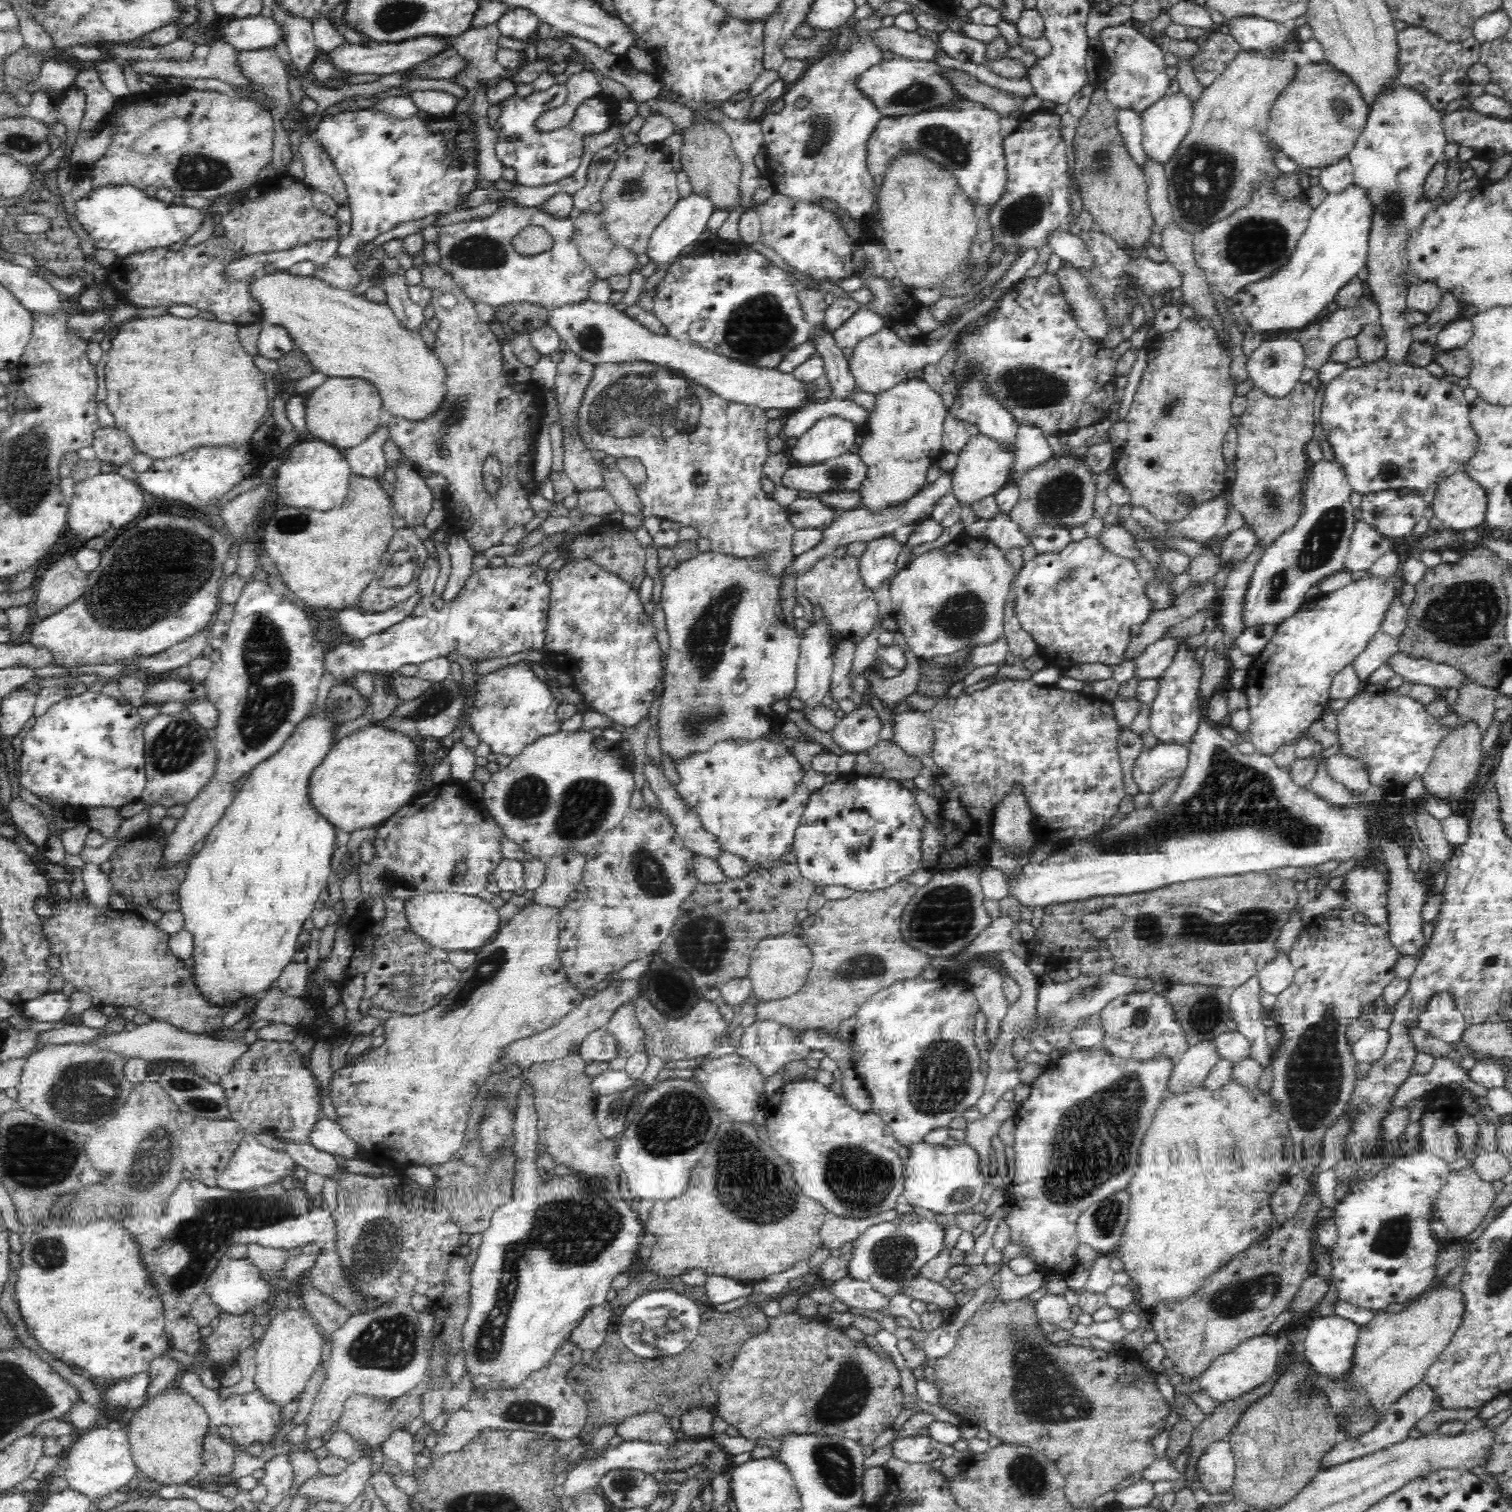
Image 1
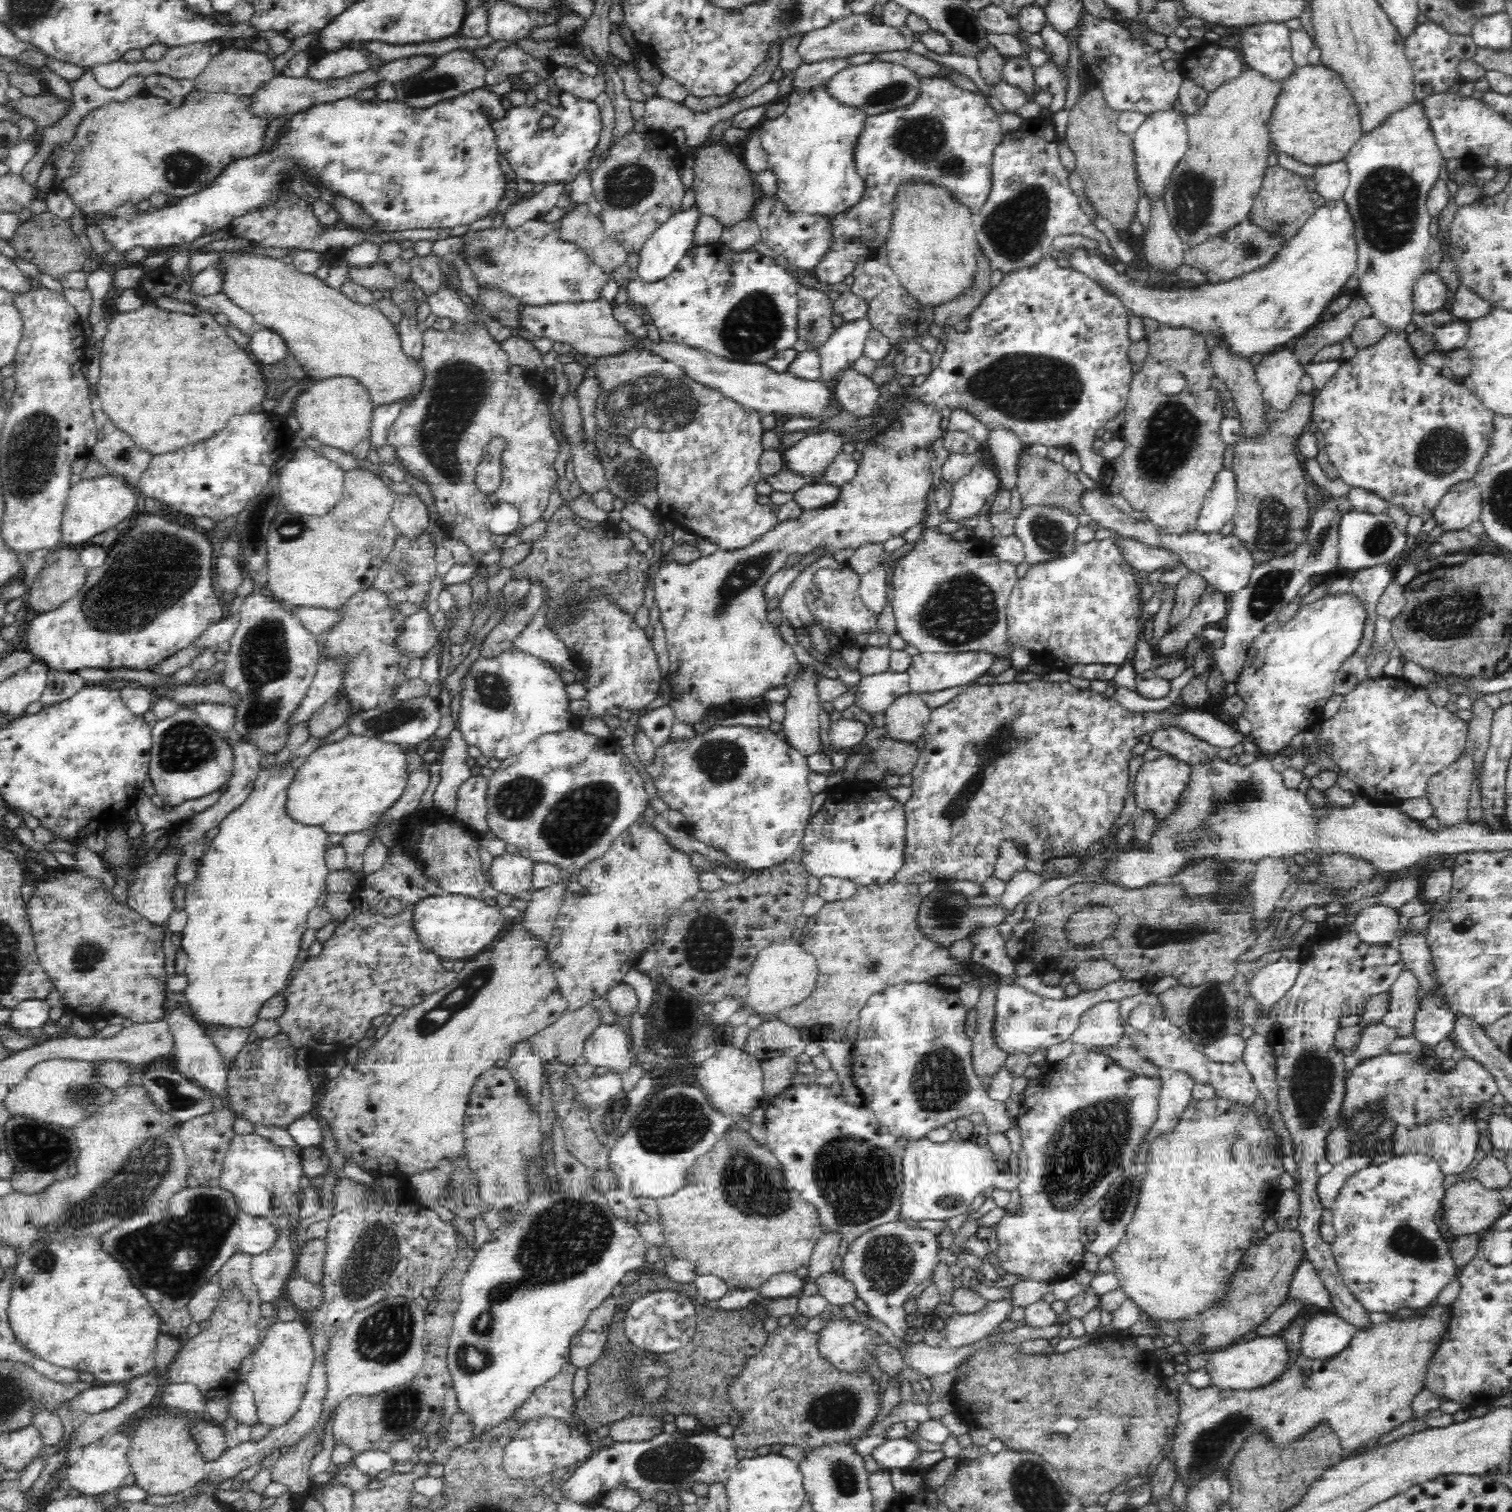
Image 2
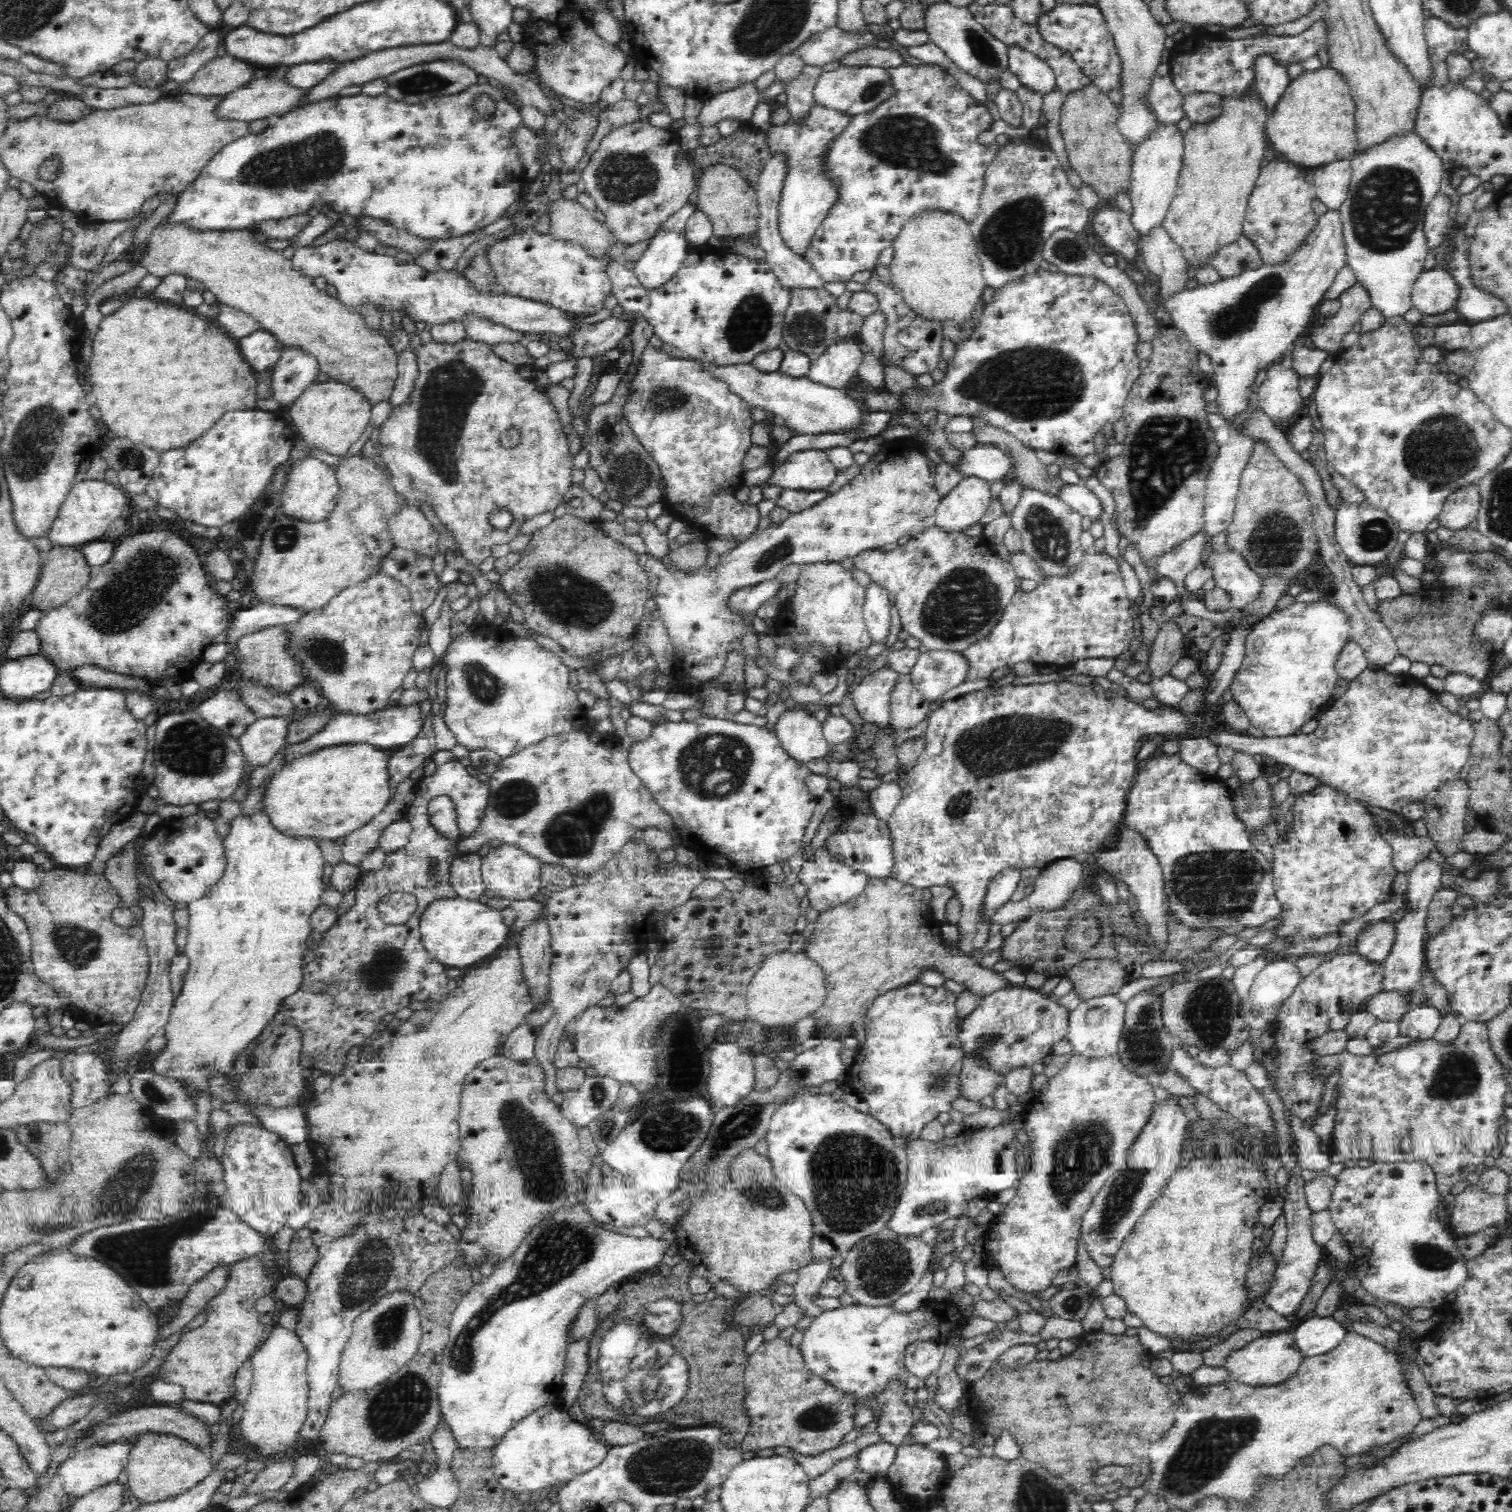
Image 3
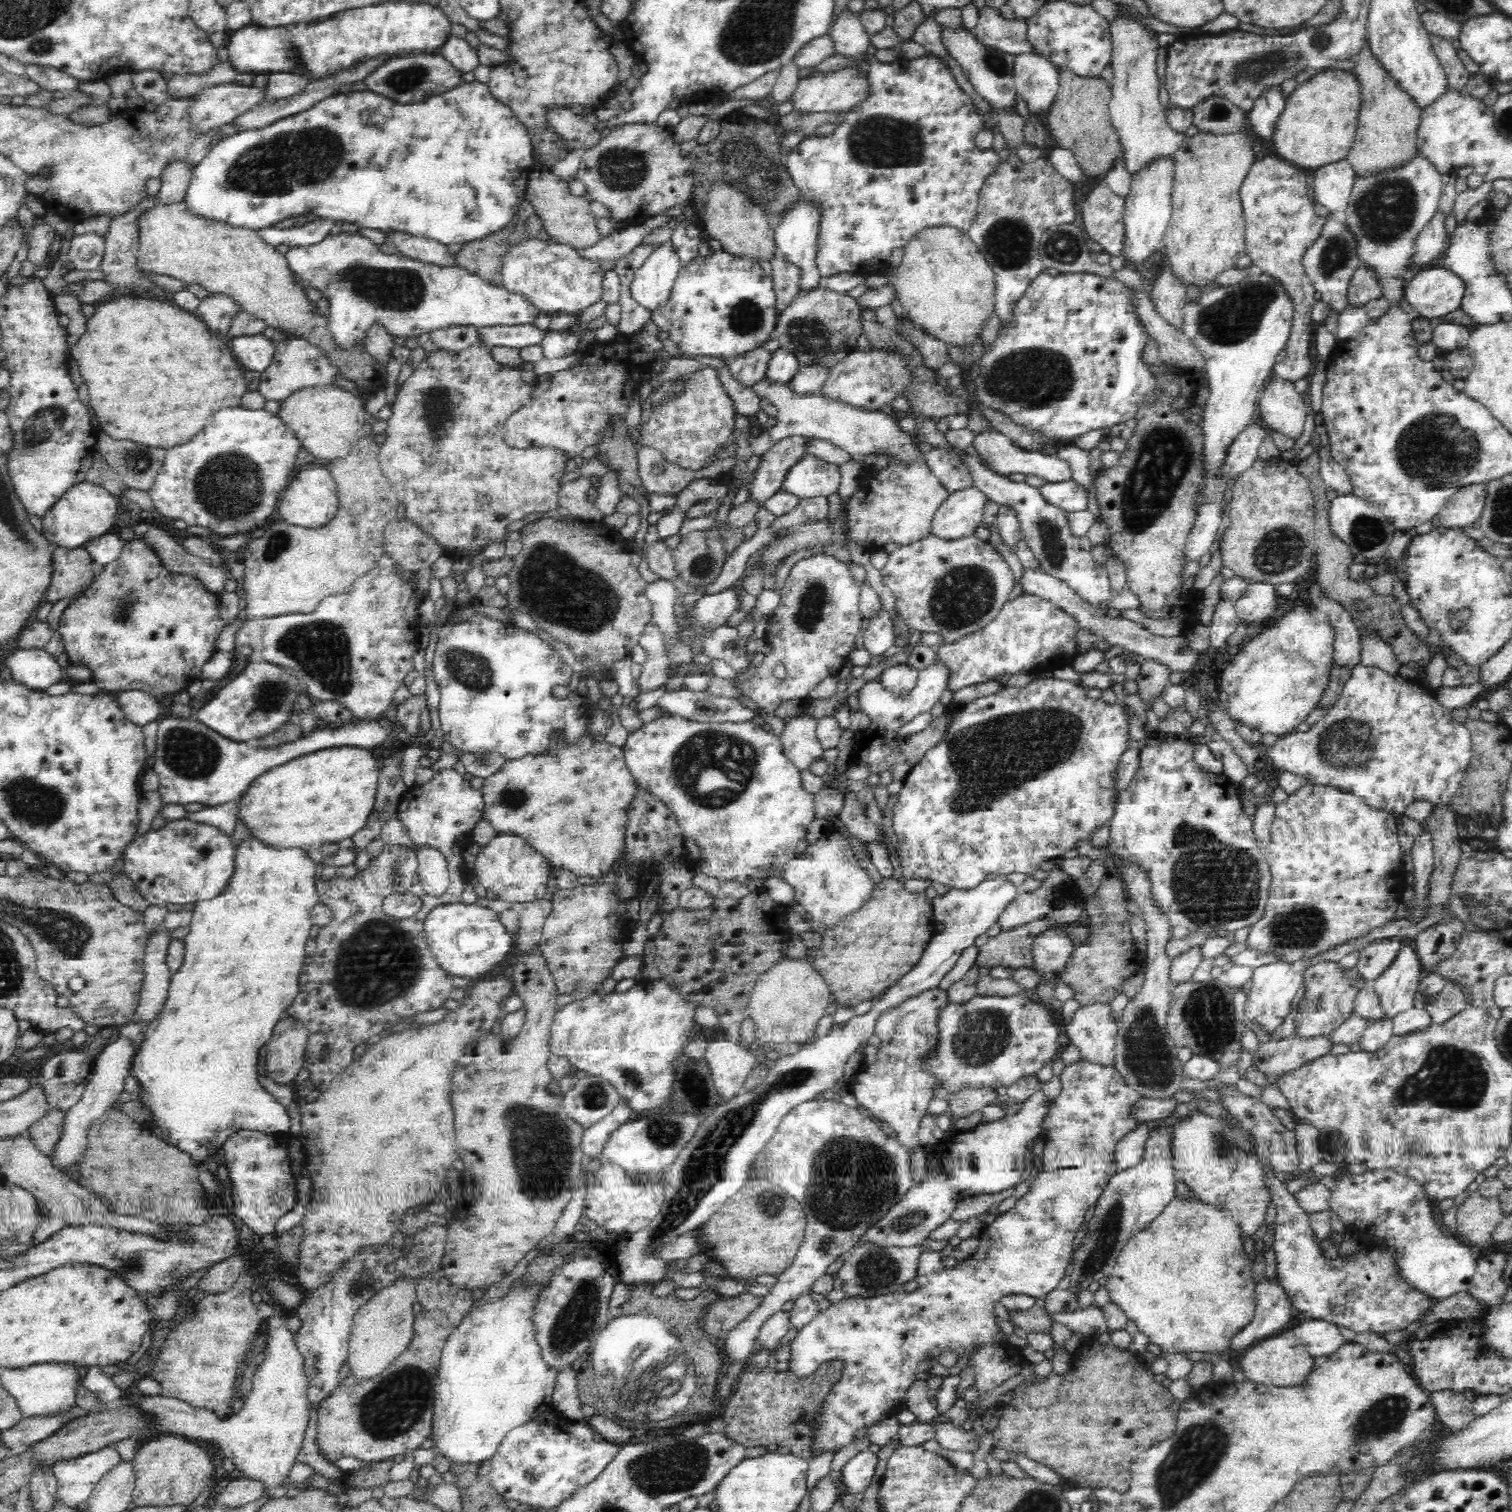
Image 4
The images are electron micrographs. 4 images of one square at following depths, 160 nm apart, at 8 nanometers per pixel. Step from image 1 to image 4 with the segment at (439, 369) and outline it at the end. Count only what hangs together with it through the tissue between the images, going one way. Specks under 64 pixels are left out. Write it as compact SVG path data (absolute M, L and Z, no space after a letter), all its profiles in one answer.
M183 202L164 206L158 204L150 208L144 216L140 216L140 245L135 265L144 273L164 274L187 285L199 284L211 295L222 294L230 297L238 309L244 313L262 320L268 332L276 331L288 334L289 339L302 339L312 347L320 349L320 353L328 359L332 368L336 369L341 377L356 384L358 392L373 395L384 390L386 385L387 368L385 364L373 358L365 348L365 341L360 339L354 348L345 350L336 343L334 334L329 330L330 314L318 314L317 302L310 302L305 288L297 284L294 271L290 270L286 255L279 253L275 246L266 244L256 230L246 228L232 228L228 224L206 220L187 212Z

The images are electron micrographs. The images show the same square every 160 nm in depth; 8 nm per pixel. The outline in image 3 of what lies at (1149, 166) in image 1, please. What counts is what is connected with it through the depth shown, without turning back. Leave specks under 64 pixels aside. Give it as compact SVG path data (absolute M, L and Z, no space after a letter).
M1154 225L1139 239L1141 268L1157 276L1160 281L1160 294L1170 296L1185 290L1189 264L1182 249L1163 225Z

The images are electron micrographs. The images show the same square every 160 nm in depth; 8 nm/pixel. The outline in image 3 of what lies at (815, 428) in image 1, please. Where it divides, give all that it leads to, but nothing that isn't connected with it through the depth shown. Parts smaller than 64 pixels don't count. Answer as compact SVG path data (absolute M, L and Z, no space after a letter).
M814 447L792 451L772 469L772 480L768 480L768 483L798 490L827 489L838 471L826 451Z

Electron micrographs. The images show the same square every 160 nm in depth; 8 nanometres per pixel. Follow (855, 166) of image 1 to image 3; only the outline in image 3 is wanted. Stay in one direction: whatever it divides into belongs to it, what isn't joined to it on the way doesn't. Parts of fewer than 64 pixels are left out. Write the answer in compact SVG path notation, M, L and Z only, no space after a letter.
M814 101L799 123L791 118L786 124L772 124L765 131L769 158L781 154L787 168L779 202L780 235L790 250L798 252L800 256L805 253L815 230L840 198L842 183L826 165L826 156L834 140L844 132L852 118L844 111L826 108Z

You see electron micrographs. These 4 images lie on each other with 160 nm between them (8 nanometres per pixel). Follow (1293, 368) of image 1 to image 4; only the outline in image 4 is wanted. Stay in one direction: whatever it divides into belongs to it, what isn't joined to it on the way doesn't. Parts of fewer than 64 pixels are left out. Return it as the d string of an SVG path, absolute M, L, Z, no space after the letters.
M1276 376L1270 377L1257 400L1262 425L1270 431L1286 434L1291 438L1298 438L1303 432L1306 418L1303 395L1303 393L1299 393L1295 389L1294 383L1290 379Z

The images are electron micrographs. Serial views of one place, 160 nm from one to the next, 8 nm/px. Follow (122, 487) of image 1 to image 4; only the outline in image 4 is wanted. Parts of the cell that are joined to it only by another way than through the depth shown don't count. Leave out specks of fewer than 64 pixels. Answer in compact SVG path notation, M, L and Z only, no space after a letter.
M88 481L76 483L42 518L42 535L53 546L73 549L116 530L115 519L118 503L122 501L106 487Z

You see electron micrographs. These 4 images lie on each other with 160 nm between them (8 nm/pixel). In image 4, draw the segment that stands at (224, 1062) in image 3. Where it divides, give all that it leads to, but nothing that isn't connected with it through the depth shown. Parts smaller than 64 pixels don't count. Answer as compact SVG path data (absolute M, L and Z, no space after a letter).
M248 834L234 849L234 868L226 886L216 898L196 902L190 923L190 932L184 939L185 958L178 972L173 973L168 986L168 1002L162 1008L160 1018L146 1026L144 1040L137 1048L136 1056L132 1060L132 1073L140 1081L142 1096L138 1098L148 1108L151 1119L145 1121L151 1128L154 1136L164 1139L168 1144L177 1146L179 1151L188 1153L197 1166L205 1165L215 1152L222 1148L223 1142L238 1129L262 1130L263 1133L276 1133L289 1136L290 1114L282 1103L260 1085L257 1073L257 1057L262 1046L266 1045L280 1016L292 1004L299 993L301 970L306 958L306 942L308 942L311 921L311 911L319 904L316 876L318 864L310 858L309 850L305 848L274 848L259 840L257 836Z

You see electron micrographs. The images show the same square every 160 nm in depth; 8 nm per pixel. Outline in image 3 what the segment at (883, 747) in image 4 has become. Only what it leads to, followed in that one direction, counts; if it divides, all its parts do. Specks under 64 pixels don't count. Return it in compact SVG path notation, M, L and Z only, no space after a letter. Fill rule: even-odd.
M929 650L920 652L909 677L914 688L924 695L924 700L933 702L954 686L962 684L966 680L968 672L970 672L968 657L964 657L958 651ZM886 666L861 676L851 697L865 722L876 724L878 728L888 727L891 696L898 678L900 673Z

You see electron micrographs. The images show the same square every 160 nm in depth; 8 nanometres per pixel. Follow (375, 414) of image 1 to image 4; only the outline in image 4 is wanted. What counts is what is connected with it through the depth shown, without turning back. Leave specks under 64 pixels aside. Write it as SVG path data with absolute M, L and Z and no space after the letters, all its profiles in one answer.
M334 384L311 386L280 402L279 418L292 428L300 444L313 454L318 461L343 459L356 441L364 427L367 416L364 400Z

